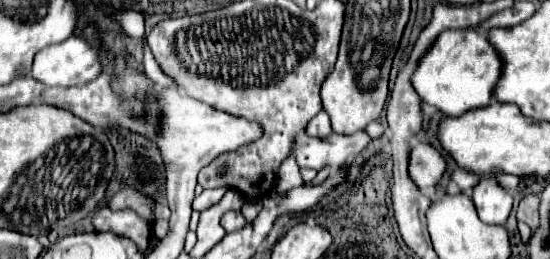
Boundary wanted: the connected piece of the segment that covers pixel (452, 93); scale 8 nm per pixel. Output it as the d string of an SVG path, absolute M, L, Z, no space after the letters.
M475 29L443 31L419 61L419 67L413 73L413 87L425 103L439 107L447 117L459 117L465 111L491 103L501 69L503 61L485 33Z

